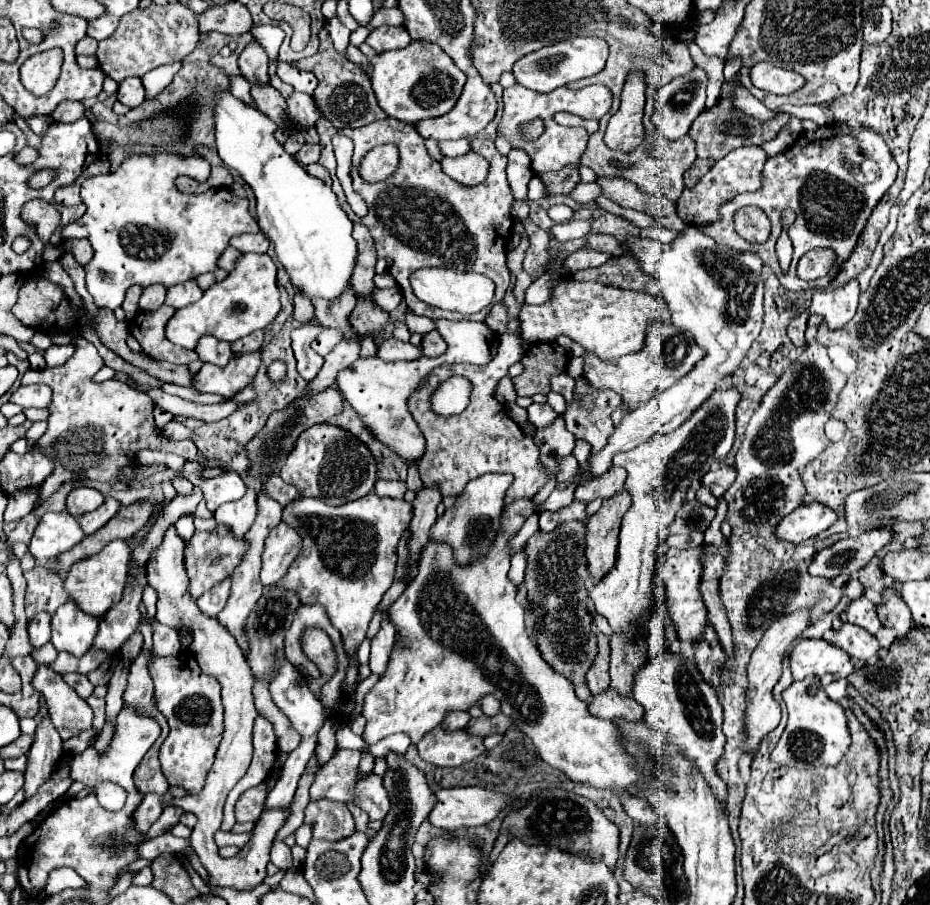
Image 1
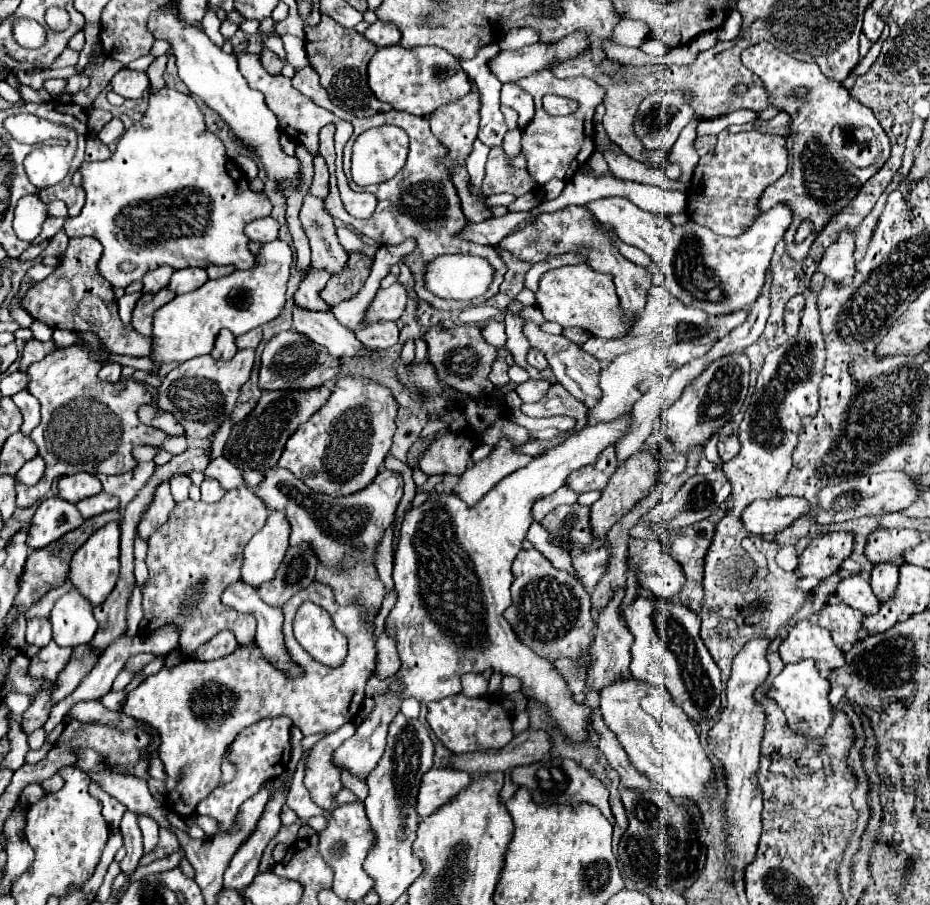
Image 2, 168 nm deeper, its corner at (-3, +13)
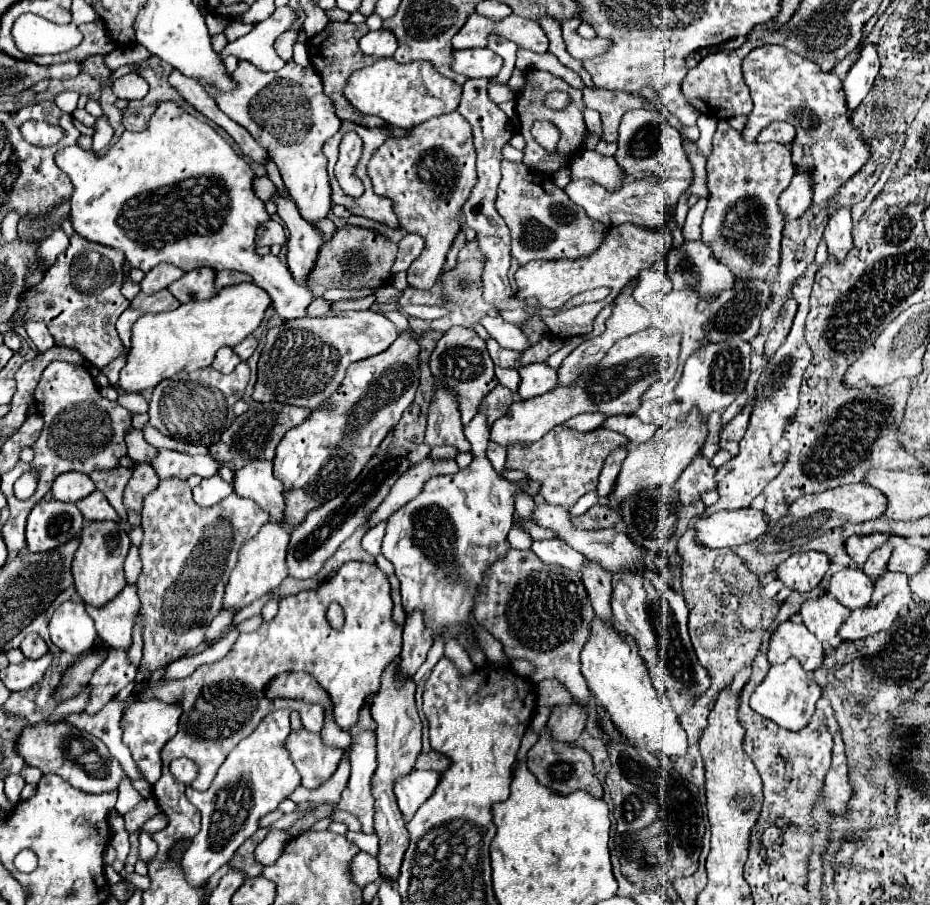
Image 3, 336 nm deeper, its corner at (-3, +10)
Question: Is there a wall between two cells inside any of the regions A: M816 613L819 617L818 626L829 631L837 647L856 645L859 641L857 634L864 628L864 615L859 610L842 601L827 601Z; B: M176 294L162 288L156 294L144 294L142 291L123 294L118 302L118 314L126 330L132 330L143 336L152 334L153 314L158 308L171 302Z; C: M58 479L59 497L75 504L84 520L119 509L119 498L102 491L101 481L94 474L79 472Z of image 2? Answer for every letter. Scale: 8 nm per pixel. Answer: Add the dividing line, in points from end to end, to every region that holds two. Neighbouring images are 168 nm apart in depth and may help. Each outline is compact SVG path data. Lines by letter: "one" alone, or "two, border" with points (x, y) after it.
A: one
B: two, border (144, 294), (130, 311), (130, 326), (132, 329)
C: two, border (102, 491), (84, 497), (76, 505)

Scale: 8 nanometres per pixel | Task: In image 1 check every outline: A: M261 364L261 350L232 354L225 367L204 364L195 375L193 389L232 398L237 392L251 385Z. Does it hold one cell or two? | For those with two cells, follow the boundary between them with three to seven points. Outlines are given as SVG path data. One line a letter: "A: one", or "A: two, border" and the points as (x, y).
A: one

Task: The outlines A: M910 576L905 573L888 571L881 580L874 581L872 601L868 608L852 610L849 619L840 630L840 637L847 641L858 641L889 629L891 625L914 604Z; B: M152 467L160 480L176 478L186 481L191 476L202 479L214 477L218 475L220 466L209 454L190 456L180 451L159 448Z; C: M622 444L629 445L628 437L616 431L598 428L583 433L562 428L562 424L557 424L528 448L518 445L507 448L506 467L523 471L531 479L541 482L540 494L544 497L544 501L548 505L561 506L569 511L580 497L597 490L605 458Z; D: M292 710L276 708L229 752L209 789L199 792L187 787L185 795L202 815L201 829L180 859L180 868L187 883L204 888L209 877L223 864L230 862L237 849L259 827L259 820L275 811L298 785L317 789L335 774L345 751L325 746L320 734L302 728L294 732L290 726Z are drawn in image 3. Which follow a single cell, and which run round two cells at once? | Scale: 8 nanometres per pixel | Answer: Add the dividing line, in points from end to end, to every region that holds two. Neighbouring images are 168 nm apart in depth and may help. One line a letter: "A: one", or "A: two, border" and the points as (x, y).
A: one
B: one
C: one
D: two, border (292, 730), (287, 737), (285, 745), (300, 777), (300, 784)

